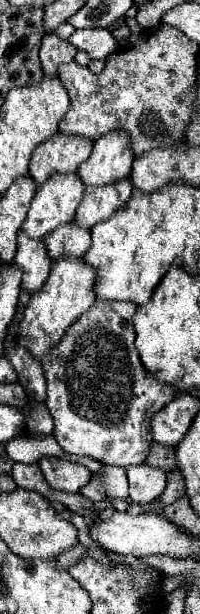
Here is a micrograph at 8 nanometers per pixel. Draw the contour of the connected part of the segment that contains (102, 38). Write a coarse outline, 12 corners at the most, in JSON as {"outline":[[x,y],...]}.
{"outline":[[76,29],[70,43],[106,59],[118,47],[108,29]]}

